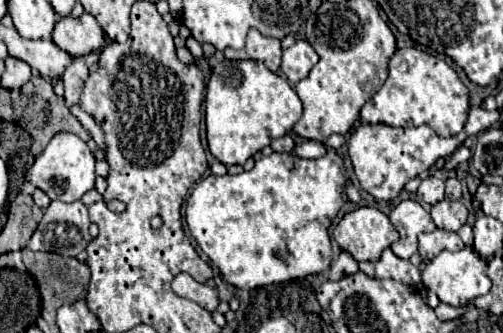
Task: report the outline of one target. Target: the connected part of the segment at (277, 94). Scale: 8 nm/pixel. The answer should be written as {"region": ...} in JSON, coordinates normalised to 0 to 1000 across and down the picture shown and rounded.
{"region":[[[457,183],[421,207],[421,231],[410,255],[410,417],[417,459],[445,495],[485,495],[513,453],[533,441],[545,417],[581,393],[584,369],[600,351],[600,309],[588,273],[569,237],[541,219],[521,183]]]}

